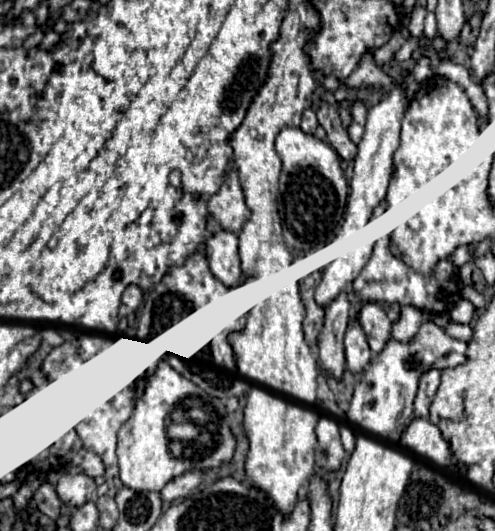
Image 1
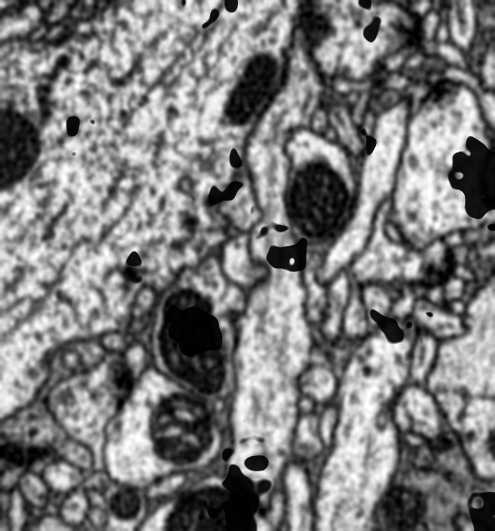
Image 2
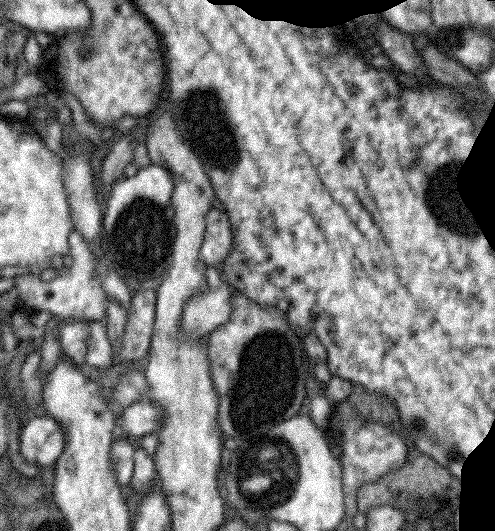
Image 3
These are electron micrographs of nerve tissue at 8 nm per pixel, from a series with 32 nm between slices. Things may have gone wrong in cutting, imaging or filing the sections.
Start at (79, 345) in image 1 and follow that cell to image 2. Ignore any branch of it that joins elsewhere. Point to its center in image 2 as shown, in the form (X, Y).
(83, 404)

